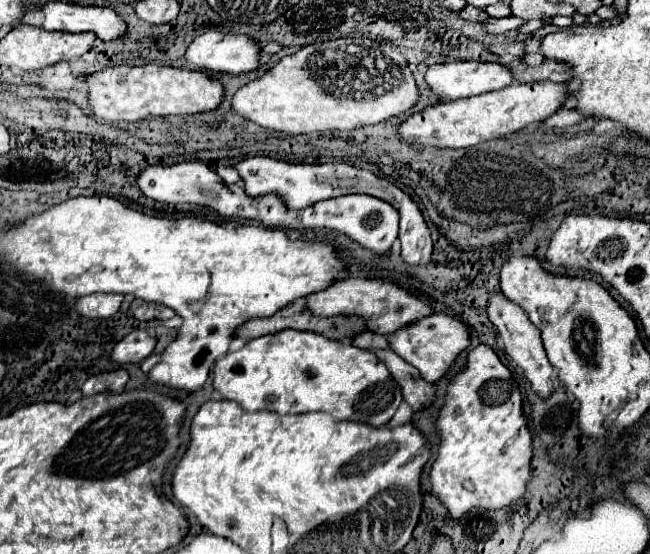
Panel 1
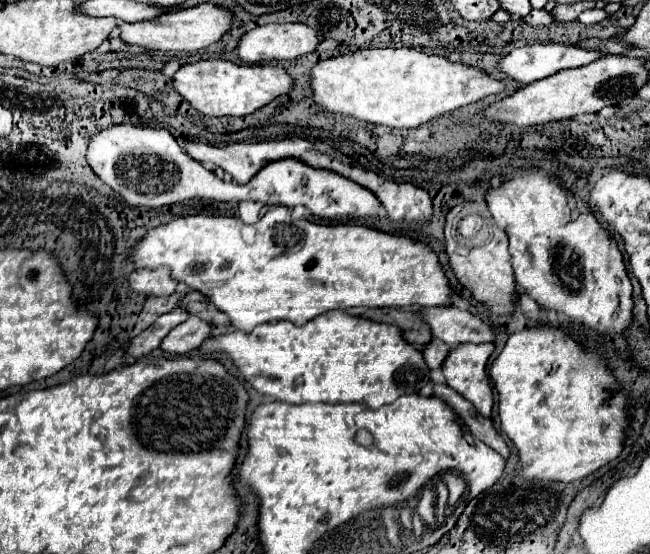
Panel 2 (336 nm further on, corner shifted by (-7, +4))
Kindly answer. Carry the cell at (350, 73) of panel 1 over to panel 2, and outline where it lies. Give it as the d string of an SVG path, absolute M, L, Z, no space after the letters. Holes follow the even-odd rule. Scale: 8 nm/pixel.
M368 48L368 50L358 50L354 54L336 56L330 60L320 60L312 68L310 80L312 80L310 88L314 92L312 100L326 112L346 114L364 122L386 124L390 128L418 128L420 124L436 116L478 102L490 94L500 94L506 88L504 82L496 80L494 76L486 74L476 66L450 62L444 56L430 56L414 48Z

